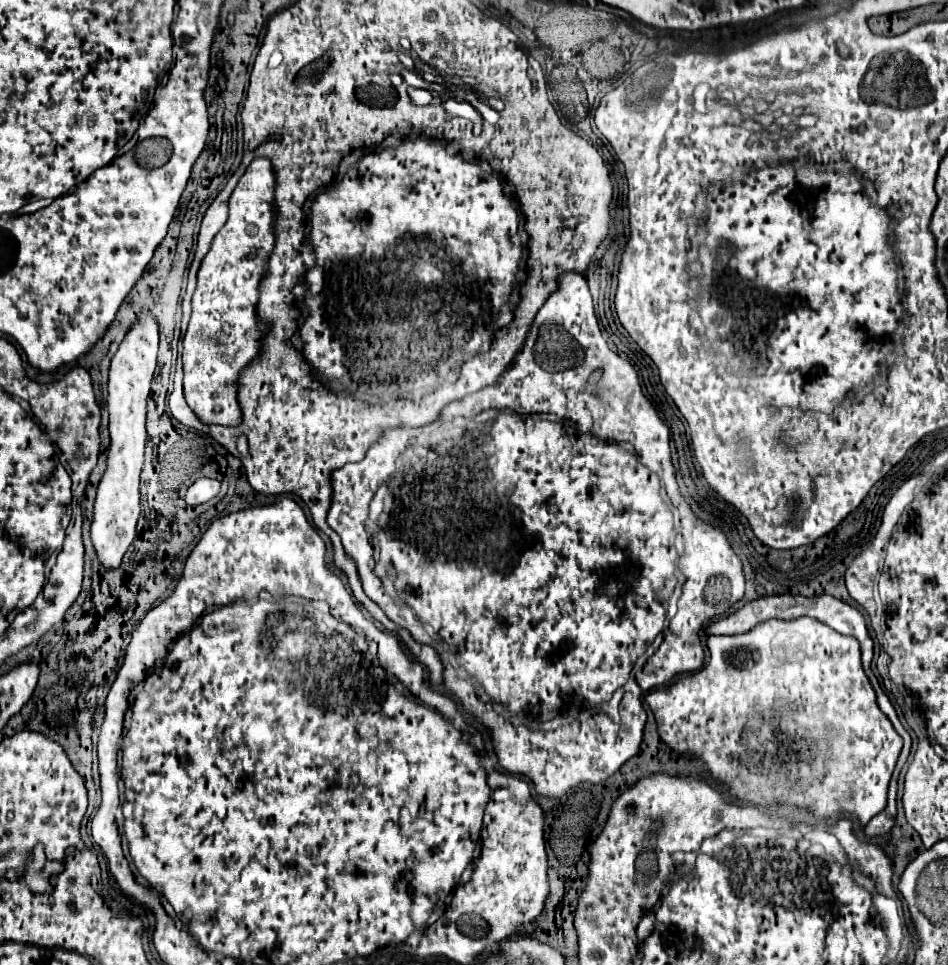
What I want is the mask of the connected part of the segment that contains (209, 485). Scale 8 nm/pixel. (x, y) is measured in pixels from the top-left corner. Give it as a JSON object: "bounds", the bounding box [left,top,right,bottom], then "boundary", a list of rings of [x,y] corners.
{"bounds":[184,478,220,506],"boundary":[[[198,478],[186,492],[184,500],[186,504],[190,506],[196,506],[196,504],[204,504],[208,500],[212,500],[220,490],[220,482],[214,480],[214,478]]]}

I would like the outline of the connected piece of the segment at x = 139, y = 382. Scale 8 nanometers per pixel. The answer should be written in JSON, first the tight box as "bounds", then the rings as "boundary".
{"bounds":[92,314,158,568],"boundary":[[[142,314],[130,326],[118,352],[112,358],[108,380],[108,412],[110,412],[110,452],[108,470],[98,484],[98,496],[94,504],[92,542],[98,560],[104,568],[118,568],[124,552],[136,536],[136,522],[140,516],[140,492],[138,476],[144,464],[146,444],[146,398],[150,394],[150,380],[156,368],[158,352],[158,320],[154,314]]]}

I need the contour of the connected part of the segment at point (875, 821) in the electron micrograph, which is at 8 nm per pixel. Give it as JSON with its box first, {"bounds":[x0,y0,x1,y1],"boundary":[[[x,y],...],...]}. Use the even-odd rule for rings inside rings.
{"bounds":[864,812,896,836],"boundary":[[[882,812],[882,814],[876,814],[868,824],[866,824],[866,828],[864,828],[864,832],[866,832],[866,836],[882,836],[882,834],[886,834],[892,826],[894,826],[894,816],[896,814],[886,814],[886,812]]]}

